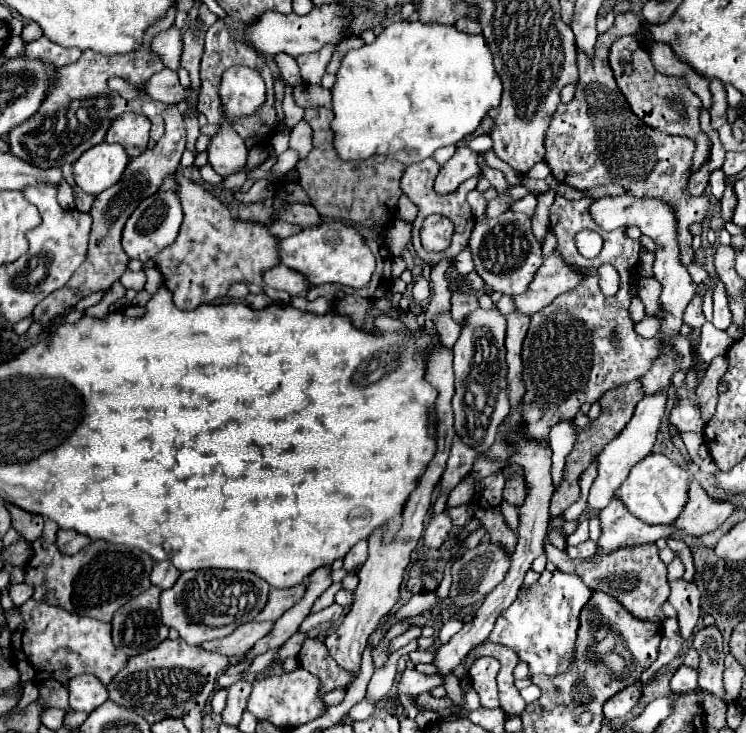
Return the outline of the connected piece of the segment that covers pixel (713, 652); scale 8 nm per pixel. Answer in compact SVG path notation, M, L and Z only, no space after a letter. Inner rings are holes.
M704 627L696 633L692 647L700 653L700 679L698 685L712 693L716 699L724 699L724 685L722 685L722 673L724 673L724 651L722 651L722 633L718 627Z

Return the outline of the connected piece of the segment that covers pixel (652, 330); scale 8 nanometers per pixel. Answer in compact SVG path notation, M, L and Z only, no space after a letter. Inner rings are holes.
M646 315L640 323L634 325L634 331L640 335L640 337L650 339L655 337L660 330L662 321L656 319L654 316Z

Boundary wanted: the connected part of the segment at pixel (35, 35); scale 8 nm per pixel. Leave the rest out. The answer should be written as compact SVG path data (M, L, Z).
M26 23L24 25L24 29L22 29L22 33L20 33L20 37L26 41L26 43L30 43L30 41L36 41L36 39L40 39L42 37L42 31L40 31L40 27L36 25L36 23Z

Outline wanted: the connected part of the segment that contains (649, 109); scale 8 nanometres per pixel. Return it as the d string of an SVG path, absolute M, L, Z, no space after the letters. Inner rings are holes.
M632 35L622 37L622 39L618 39L612 45L612 49L610 49L610 65L612 65L614 77L616 77L618 89L626 97L632 113L644 125L648 125L652 129L658 129L658 131L666 131L668 135L684 135L684 137L688 137L688 139L692 139L696 143L696 151L694 151L694 159L692 159L692 173L696 173L704 163L710 161L712 143L710 143L708 135L702 133L702 129L700 129L702 101L700 101L700 97L696 93L690 91L690 87L686 85L684 79L680 79L680 77L668 77L668 75L658 73L654 69L652 61L650 61L650 53L646 49L642 49L642 45ZM624 61L632 63L632 73L630 75L624 73L624 67L622 67ZM666 97L674 97L678 101L684 101L684 105L686 105L684 115L680 115L672 105L668 105Z

